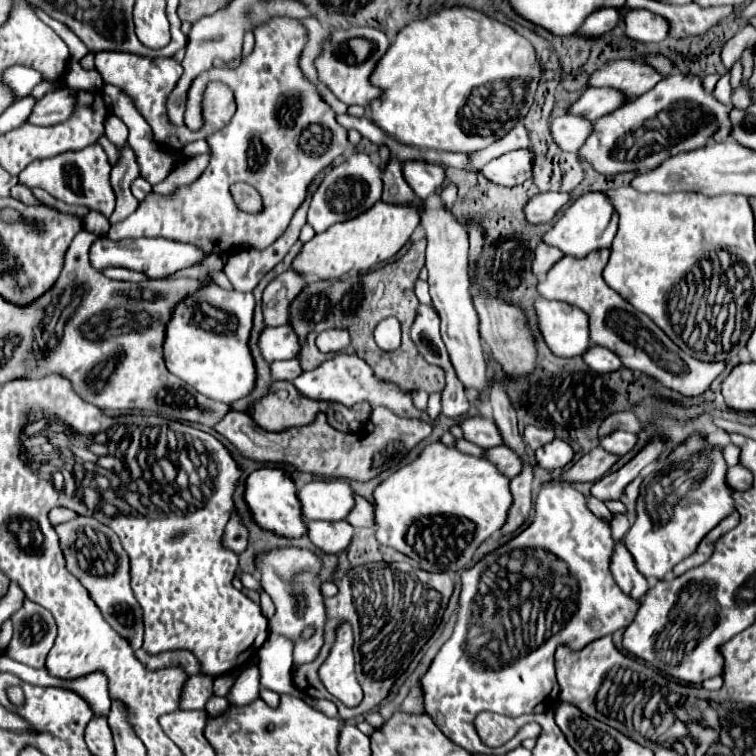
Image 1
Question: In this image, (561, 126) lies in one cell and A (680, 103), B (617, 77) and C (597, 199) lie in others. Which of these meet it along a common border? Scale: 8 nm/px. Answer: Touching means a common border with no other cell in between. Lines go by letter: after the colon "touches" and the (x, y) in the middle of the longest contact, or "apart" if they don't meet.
A: touches (586, 138)
B: apart
C: apart

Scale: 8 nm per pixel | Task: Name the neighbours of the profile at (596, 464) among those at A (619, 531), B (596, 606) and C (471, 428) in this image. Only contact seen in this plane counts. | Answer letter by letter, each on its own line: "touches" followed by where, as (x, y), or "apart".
A: apart
B: touches (561, 482)
C: apart

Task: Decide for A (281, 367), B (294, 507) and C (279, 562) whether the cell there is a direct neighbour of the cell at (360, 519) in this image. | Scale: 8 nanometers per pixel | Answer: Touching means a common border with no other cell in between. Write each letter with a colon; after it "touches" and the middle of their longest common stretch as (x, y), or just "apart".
A: apart
B: apart
C: apart

